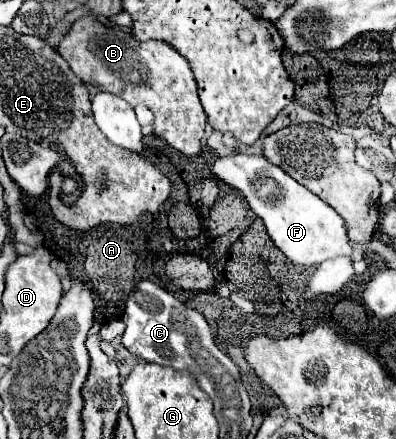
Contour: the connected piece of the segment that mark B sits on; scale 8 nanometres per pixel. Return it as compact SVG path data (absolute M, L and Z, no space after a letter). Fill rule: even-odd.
M94 16L80 18L60 44L60 56L72 72L92 86L124 98L130 106L144 104L154 114L154 134L186 156L200 152L200 138L208 124L198 100L198 88L188 62L162 40L138 42L130 32L104 26Z

